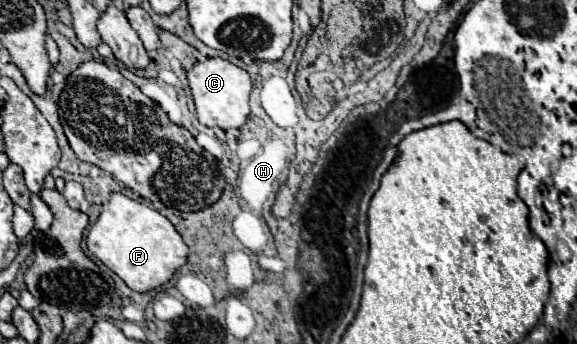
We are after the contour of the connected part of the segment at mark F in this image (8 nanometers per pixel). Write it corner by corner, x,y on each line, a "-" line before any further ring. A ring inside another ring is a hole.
112,192
106,208
98,220
88,228
88,250
114,274
118,274
128,288
136,292
148,292
166,284
172,274
186,264
188,248
172,222
160,212
126,198
120,192

